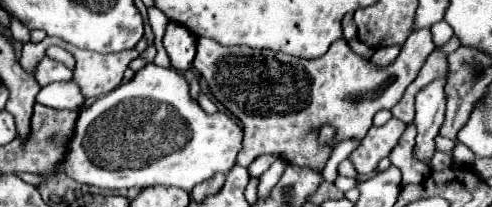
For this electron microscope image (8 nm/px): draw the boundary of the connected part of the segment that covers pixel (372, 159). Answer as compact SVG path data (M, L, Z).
M391 118L387 124L379 128L371 128L369 136L361 140L361 144L349 154L349 160L353 162L357 174L368 174L377 168L379 160L389 156L391 148L397 144L397 138L403 134L405 124L397 122L397 118Z

